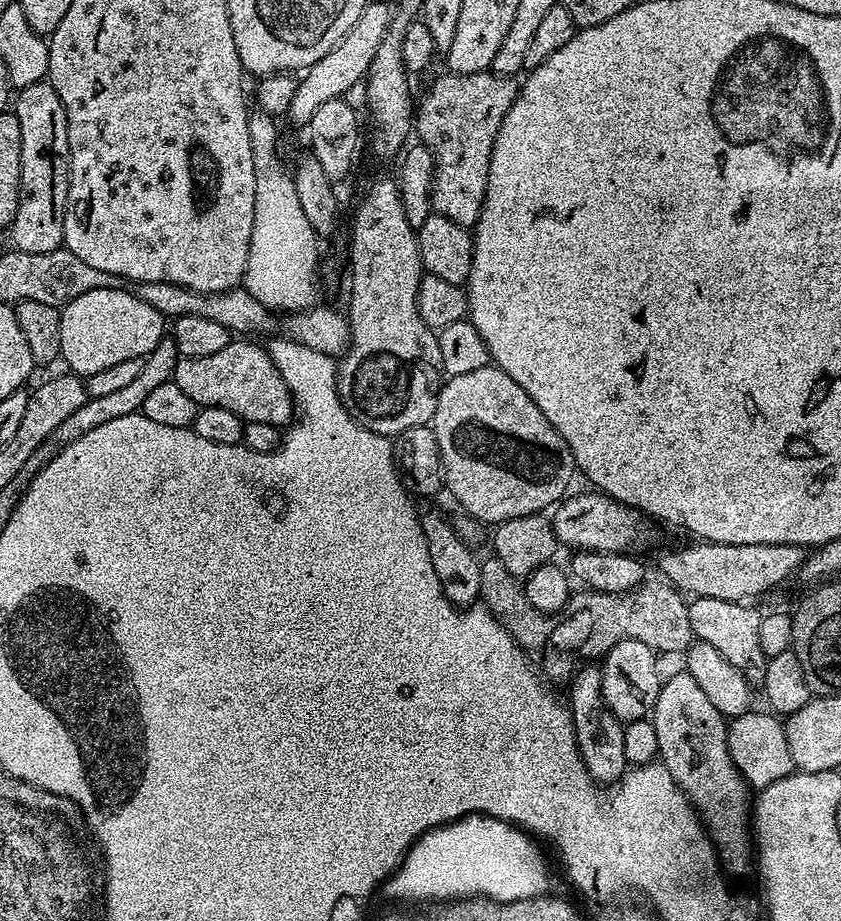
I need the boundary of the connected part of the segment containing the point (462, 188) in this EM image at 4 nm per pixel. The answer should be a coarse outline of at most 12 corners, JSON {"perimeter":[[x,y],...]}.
{"perimeter":[[491,70],[443,75],[414,112],[432,212],[471,229],[516,100]]}

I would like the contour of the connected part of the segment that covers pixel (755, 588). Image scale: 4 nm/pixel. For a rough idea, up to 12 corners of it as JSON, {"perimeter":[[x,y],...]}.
{"perimeter":[[688,542],[660,560],[689,597],[748,602],[799,573],[799,544]]}

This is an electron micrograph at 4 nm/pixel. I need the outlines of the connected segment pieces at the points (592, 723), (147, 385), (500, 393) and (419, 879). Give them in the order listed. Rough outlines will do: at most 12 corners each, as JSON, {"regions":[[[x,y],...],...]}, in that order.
{"regions":[[[595,663],[577,667],[572,725],[593,781],[629,763],[621,720],[604,706]],[[165,334],[130,386],[90,398],[30,454],[35,476],[67,444],[141,411],[182,357]],[[495,366],[448,376],[446,492],[485,526],[559,505],[577,471]],[[497,816],[423,832],[392,900],[547,897],[543,850]]]}

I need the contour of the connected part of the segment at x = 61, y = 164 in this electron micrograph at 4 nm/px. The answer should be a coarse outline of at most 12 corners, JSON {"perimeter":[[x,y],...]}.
{"perimeter":[[47,82],[19,89],[17,252],[64,243],[68,119]]}

